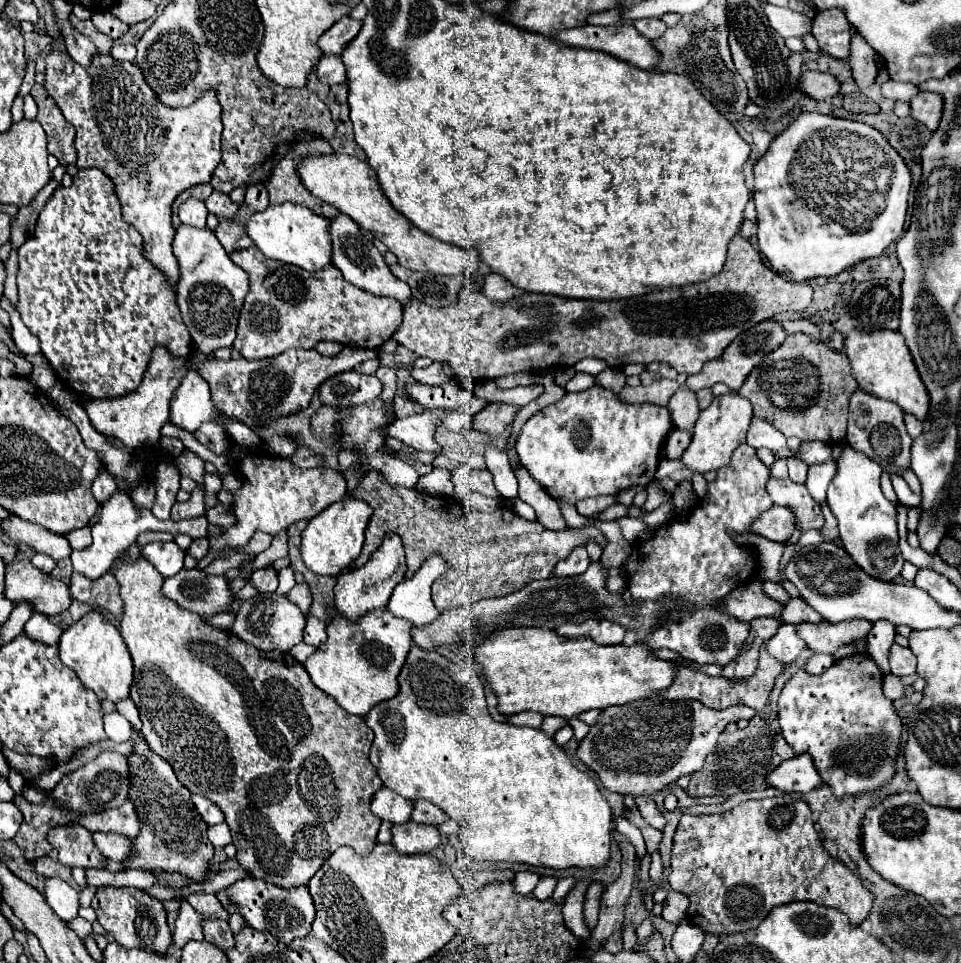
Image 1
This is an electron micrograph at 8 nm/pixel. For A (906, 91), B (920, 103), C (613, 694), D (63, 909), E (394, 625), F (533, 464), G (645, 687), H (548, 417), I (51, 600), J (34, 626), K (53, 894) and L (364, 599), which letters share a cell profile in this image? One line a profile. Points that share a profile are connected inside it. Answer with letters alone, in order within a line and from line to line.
A
B
C G
D K
E
F H
I
J
L

